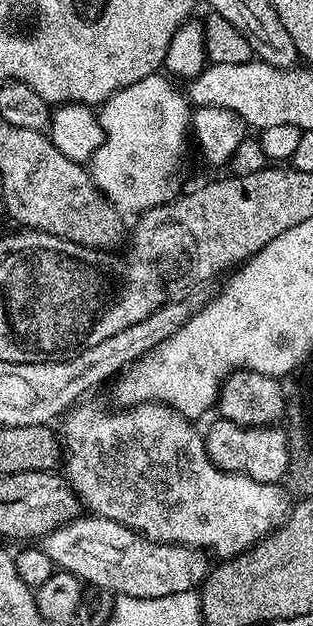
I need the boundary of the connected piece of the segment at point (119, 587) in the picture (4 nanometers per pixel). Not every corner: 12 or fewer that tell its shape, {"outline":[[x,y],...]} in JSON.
{"outline":[[80,515],[42,538],[62,572],[115,595],[195,589],[208,558]]}

